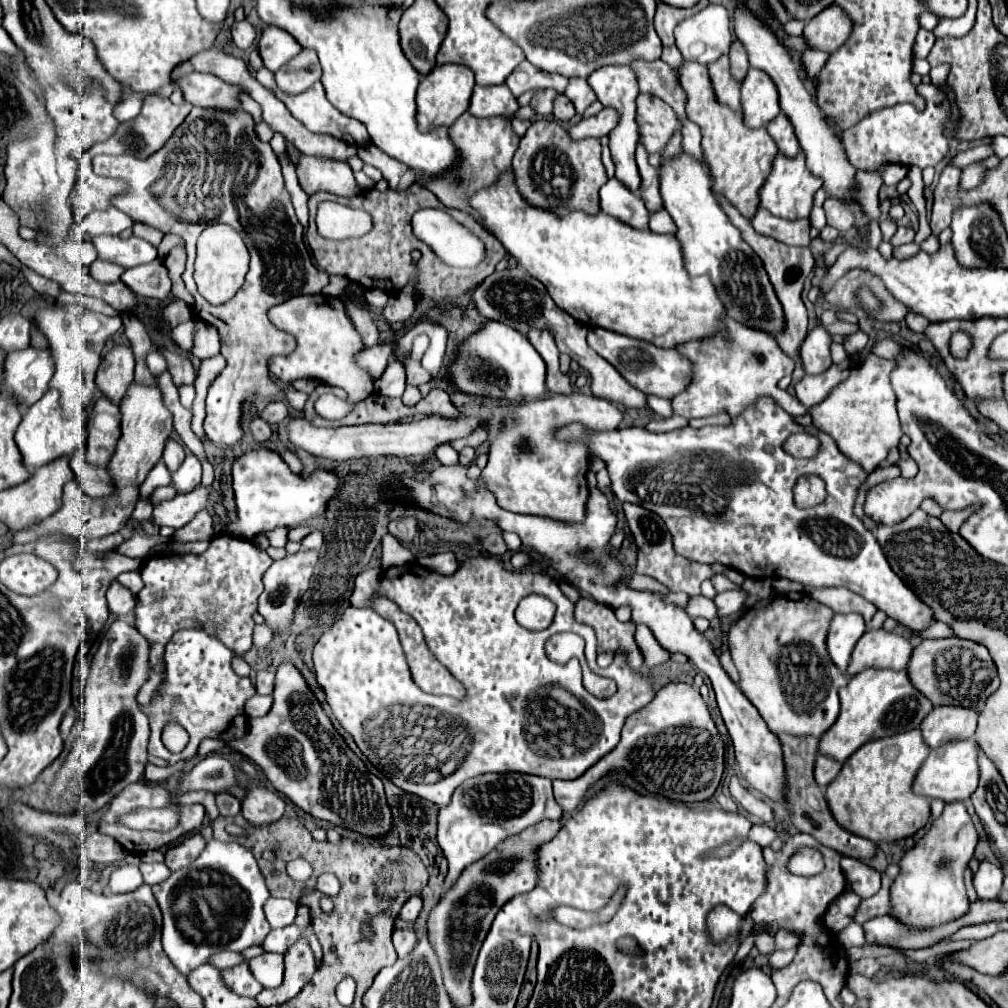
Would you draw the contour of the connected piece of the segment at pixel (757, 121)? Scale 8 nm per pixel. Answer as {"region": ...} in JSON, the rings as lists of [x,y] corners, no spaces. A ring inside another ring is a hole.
{"region":[[[750,67],[742,81],[742,111],[748,127],[762,127],[780,113],[778,87],[772,77]]]}

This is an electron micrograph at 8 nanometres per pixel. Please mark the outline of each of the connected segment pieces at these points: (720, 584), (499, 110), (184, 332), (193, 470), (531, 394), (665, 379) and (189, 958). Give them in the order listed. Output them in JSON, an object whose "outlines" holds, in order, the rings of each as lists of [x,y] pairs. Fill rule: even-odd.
{"outlines":[[[[718,573],[718,575],[712,577],[712,585],[714,585],[714,589],[716,589],[718,593],[728,591],[728,589],[738,589],[738,585],[734,585],[734,583],[732,583],[726,575],[722,575],[722,573]]],[[[476,85],[468,107],[468,111],[476,117],[510,115],[516,109],[518,109],[516,97],[508,91],[506,85],[490,85],[490,87]]],[[[190,317],[188,321],[176,325],[172,329],[172,339],[182,347],[182,349],[192,349],[194,345],[194,333],[196,333],[196,317]]],[[[188,453],[180,469],[172,473],[172,487],[176,489],[176,493],[188,493],[200,485],[200,479],[202,479],[200,461],[192,453]]],[[[488,321],[486,327],[482,327],[466,343],[456,347],[450,377],[460,391],[472,395],[490,395],[506,399],[544,399],[548,393],[544,359],[522,333],[500,321]]],[[[592,327],[588,331],[588,345],[600,357],[604,357],[612,367],[616,367],[616,371],[620,371],[622,377],[642,393],[652,393],[664,399],[672,399],[672,395],[678,395],[688,385],[688,379],[692,377],[690,363],[674,349],[662,349],[648,341],[640,341],[600,327]]],[[[212,839],[188,867],[174,871],[164,883],[154,885],[152,891],[164,915],[164,951],[182,975],[208,963],[220,951],[244,951],[260,945],[270,933],[262,911],[270,891],[252,851],[238,843]]]]}

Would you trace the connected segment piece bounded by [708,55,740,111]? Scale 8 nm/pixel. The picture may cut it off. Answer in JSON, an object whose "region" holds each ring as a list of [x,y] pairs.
{"region":[[[726,55],[720,57],[718,61],[708,65],[708,71],[716,87],[716,97],[722,103],[732,105],[732,109],[740,111],[740,81],[734,79],[730,73],[730,59]]]}

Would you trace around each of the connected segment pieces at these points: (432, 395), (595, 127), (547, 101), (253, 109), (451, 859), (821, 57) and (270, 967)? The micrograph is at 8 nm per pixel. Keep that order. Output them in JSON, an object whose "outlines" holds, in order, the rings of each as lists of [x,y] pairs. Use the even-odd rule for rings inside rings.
{"outlines":[[[[432,389],[418,405],[418,413],[422,415],[440,415],[446,419],[458,419],[462,417],[460,411],[456,411],[454,403],[450,401],[450,395],[444,389]]],[[[604,107],[598,115],[582,119],[578,125],[570,129],[570,135],[576,139],[584,137],[604,137],[608,135],[620,121],[620,113],[614,107]]],[[[552,89],[536,91],[534,97],[530,99],[530,107],[536,111],[536,115],[550,117],[552,115],[552,101],[554,101],[554,97],[556,97],[556,91],[552,91]]],[[[241,94],[239,97],[240,107],[250,113],[258,124],[261,120],[261,108],[249,95]]],[[[486,773],[464,781],[456,791],[448,807],[438,815],[438,845],[448,859],[448,875],[444,891],[448,891],[460,877],[460,873],[490,853],[500,841],[518,835],[526,827],[546,819],[546,803],[552,795],[552,781],[538,775],[524,773]]],[[[806,49],[802,53],[802,63],[806,67],[806,75],[808,77],[814,77],[820,73],[820,69],[824,67],[824,63],[828,61],[830,53],[824,53],[824,51],[818,51],[818,49]]],[[[262,953],[260,957],[250,959],[250,971],[258,983],[266,989],[280,987],[284,977],[284,955],[282,953]]]]}

